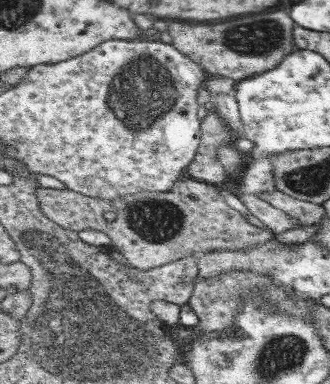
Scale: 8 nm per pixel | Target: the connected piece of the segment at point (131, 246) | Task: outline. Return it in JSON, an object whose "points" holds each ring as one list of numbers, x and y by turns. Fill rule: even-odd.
{"points":[[182,178,171,191,140,191,135,195,125,195,125,198,106,200,106,197,91,197,77,193,69,188,51,189,39,185,38,195,41,199,41,209,44,214,65,229,85,231,97,229,109,234,112,246,127,259,136,269,153,269,186,258,194,253,211,253,212,251,244,251,260,243,267,243,278,238,275,232,251,225,247,219,225,203,215,184,199,180]]}

